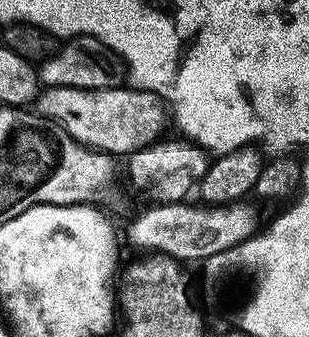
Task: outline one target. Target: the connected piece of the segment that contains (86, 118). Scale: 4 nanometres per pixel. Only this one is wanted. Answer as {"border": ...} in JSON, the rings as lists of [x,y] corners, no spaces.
{"border":[[[45,86],[38,93],[35,106],[42,118],[63,127],[79,145],[101,150],[105,154],[128,156],[158,141],[166,133],[167,106],[149,90],[125,89],[84,90]]]}

